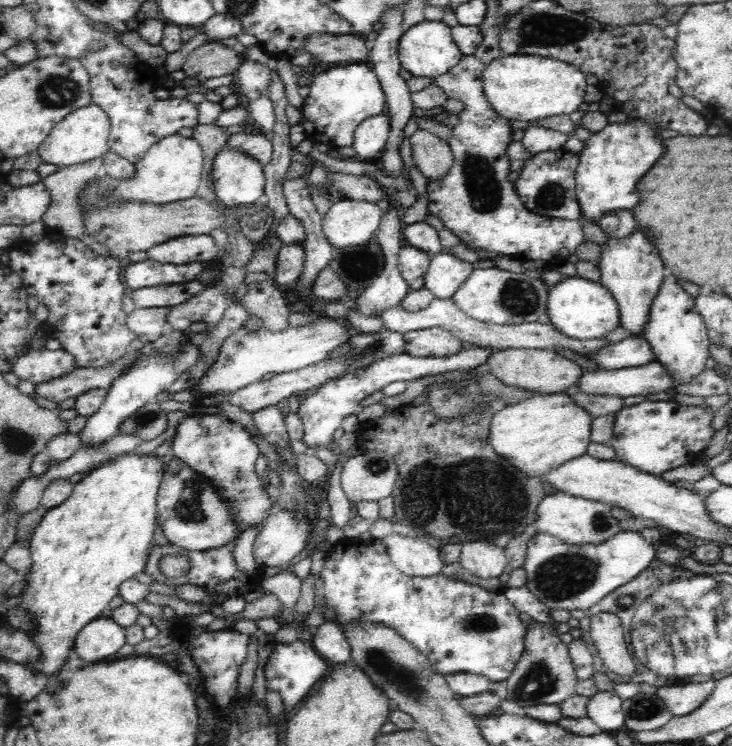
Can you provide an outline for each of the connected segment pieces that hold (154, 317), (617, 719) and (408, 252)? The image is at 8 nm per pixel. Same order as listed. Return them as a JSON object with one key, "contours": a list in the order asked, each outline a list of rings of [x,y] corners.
{"contours":[[[[170,306],[162,308],[135,308],[127,314],[127,327],[135,332],[138,338],[154,340],[162,334],[164,326],[166,326],[165,313],[168,312]]],[[[598,691],[589,698],[587,717],[590,717],[600,728],[624,728],[625,715],[623,700],[611,691]]],[[[404,242],[398,256],[398,268],[410,290],[418,290],[425,286],[425,274],[431,257],[431,254]]]]}

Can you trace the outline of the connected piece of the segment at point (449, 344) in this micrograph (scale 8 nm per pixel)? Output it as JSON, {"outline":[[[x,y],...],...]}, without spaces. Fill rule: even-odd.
{"outline":[[[438,327],[412,330],[404,335],[404,353],[418,357],[450,356],[462,349],[462,341],[449,330]]]}

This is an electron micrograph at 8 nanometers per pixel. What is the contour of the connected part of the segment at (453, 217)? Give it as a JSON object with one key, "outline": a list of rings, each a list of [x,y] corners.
{"outline":[[[476,54],[474,55],[462,55],[461,59],[452,67],[448,69],[448,72],[441,74],[435,78],[436,85],[442,88],[445,95],[447,95],[450,99],[460,100],[462,104],[464,104],[464,108],[460,114],[458,114],[458,118],[460,118],[460,122],[452,128],[452,136],[448,138],[448,144],[450,144],[450,150],[454,152],[454,164],[449,165],[448,172],[445,172],[437,178],[436,181],[427,182],[427,199],[428,199],[428,210],[431,214],[435,214],[438,218],[442,219],[443,224],[448,230],[452,231],[454,235],[457,235],[460,241],[464,242],[467,245],[473,245],[474,247],[482,248],[487,250],[488,252],[495,252],[498,255],[506,254],[513,258],[520,258],[523,260],[544,260],[552,264],[552,266],[556,266],[556,264],[561,264],[562,262],[566,262],[568,256],[570,254],[574,254],[576,252],[576,247],[582,242],[586,241],[586,237],[584,237],[584,231],[582,231],[582,219],[578,220],[566,220],[561,218],[540,216],[539,213],[535,213],[528,210],[527,205],[524,204],[524,201],[520,199],[519,192],[514,190],[514,184],[512,182],[508,182],[508,174],[510,174],[510,146],[512,144],[512,136],[514,135],[515,128],[508,124],[508,119],[503,116],[498,115],[495,109],[491,107],[491,104],[487,100],[485,96],[485,91],[483,88],[483,72],[486,68],[486,63],[481,61]]]}

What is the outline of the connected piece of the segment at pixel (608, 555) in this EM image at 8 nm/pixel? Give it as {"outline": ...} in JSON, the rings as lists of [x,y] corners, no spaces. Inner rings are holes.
{"outline":[[[638,531],[620,532],[603,543],[586,546],[568,544],[555,536],[538,532],[528,541],[525,564],[522,568],[525,569],[528,578],[526,587],[551,610],[585,611],[600,602],[604,596],[608,596],[610,592],[634,580],[638,574],[648,568],[656,558],[655,550],[655,545],[650,544]]]}

